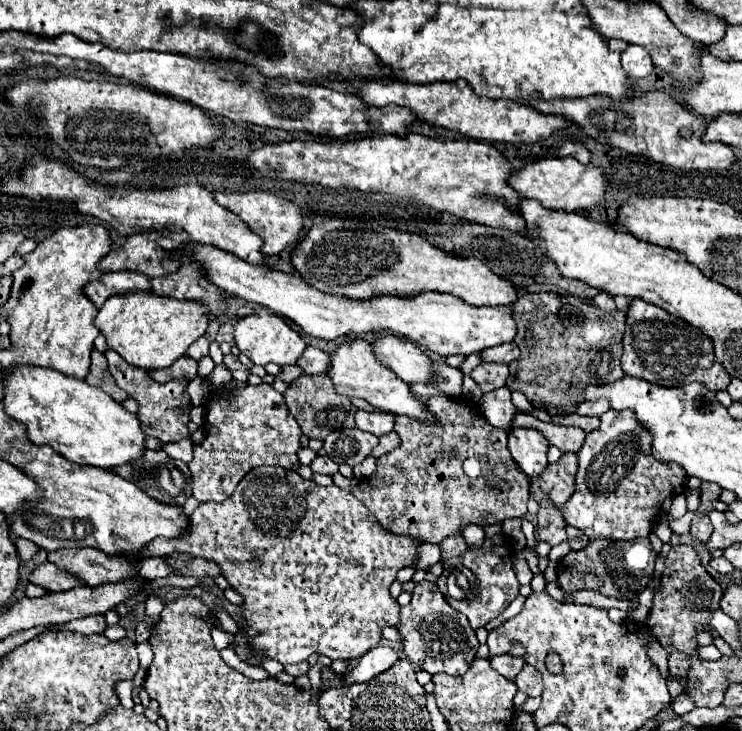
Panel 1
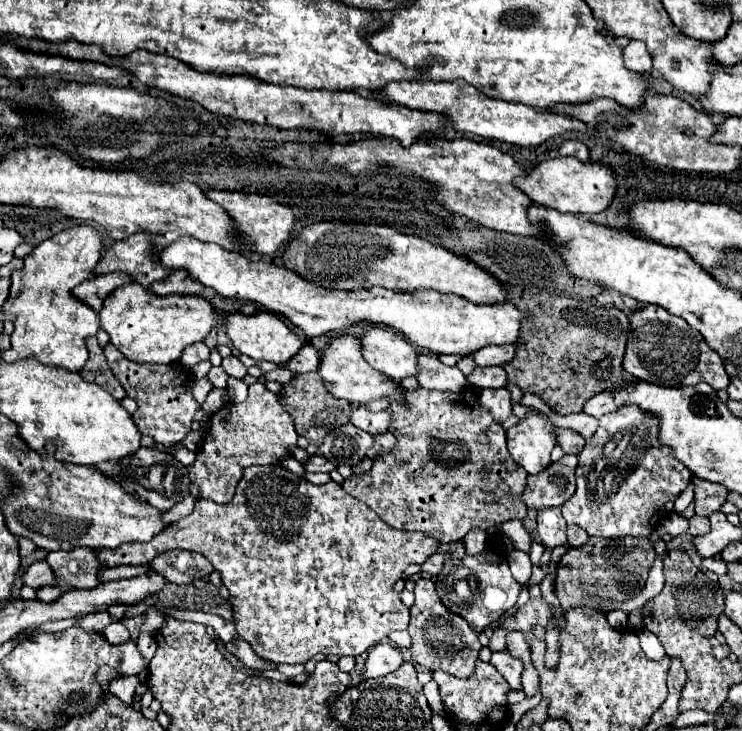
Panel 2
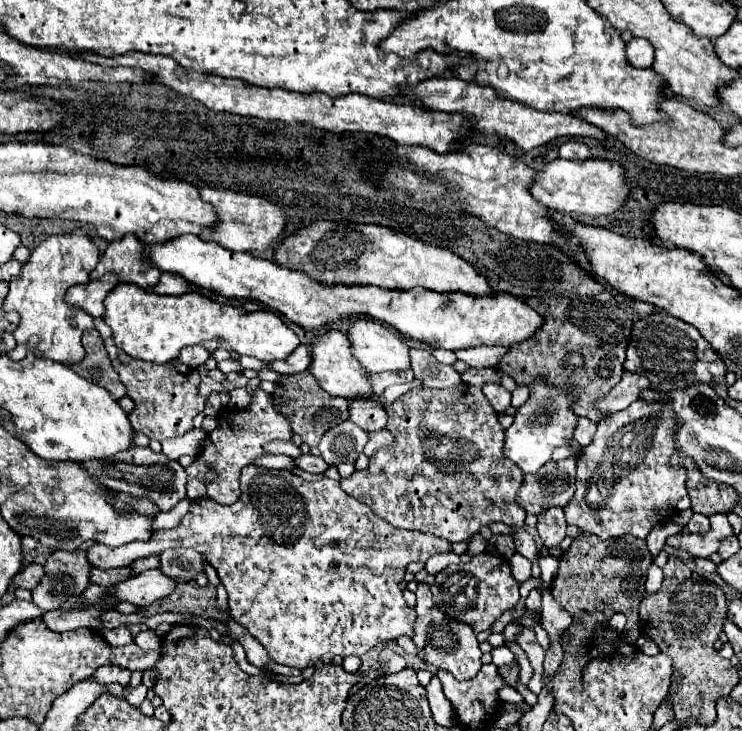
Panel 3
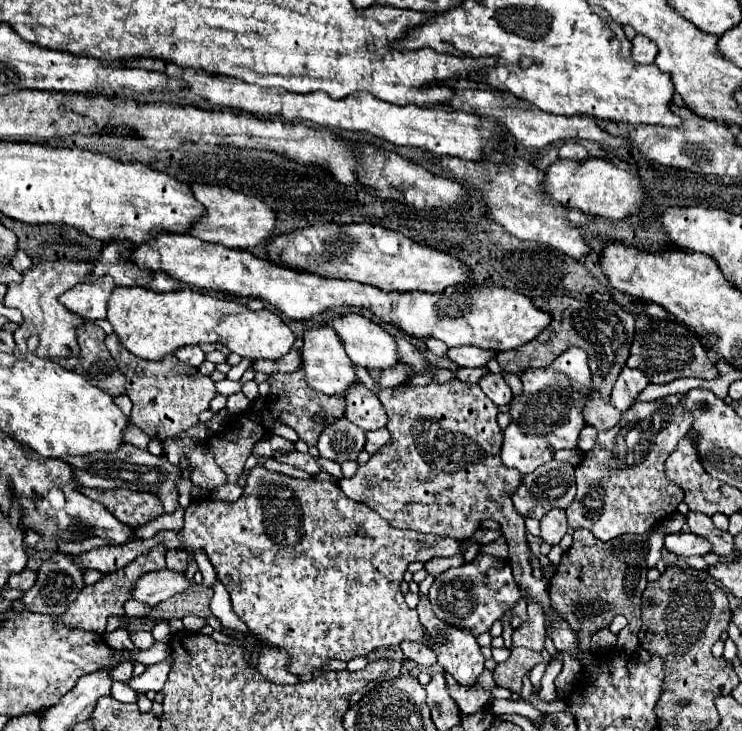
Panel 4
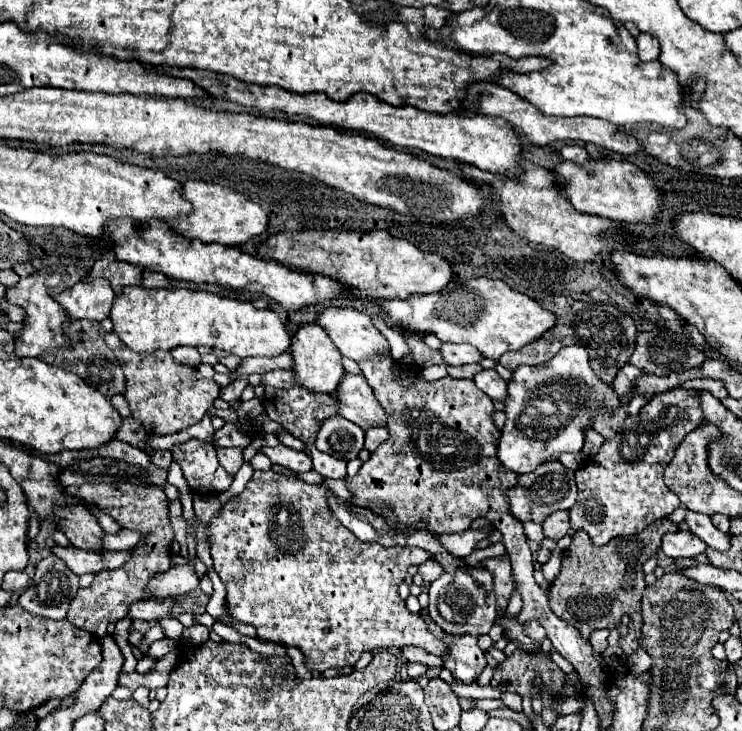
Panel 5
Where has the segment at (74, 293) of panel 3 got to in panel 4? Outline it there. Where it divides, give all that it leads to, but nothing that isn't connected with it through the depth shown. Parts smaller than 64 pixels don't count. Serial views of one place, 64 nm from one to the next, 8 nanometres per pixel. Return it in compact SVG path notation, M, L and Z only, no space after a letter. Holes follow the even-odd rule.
M102 276L94 282L82 282L82 284L76 284L74 288L70 288L68 292L64 292L60 296L60 302L84 316L86 320L98 320L98 318L106 318L106 302L108 302L108 296L110 292L114 290L114 280L112 276Z

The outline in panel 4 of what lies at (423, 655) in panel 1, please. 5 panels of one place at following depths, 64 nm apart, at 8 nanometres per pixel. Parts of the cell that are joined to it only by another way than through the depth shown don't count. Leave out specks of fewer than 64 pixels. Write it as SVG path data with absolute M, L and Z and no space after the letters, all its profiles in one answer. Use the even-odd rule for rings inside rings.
M420 596L420 602L418 602L416 612L420 616L420 622L422 622L424 630L426 630L424 646L428 646L438 656L438 664L446 672L450 672L456 678L456 682L460 682L460 684L474 684L476 682L476 676L484 670L484 656L480 652L480 646L476 642L476 636L468 628L456 628L456 626L444 624L432 612L432 604L430 604L428 596Z

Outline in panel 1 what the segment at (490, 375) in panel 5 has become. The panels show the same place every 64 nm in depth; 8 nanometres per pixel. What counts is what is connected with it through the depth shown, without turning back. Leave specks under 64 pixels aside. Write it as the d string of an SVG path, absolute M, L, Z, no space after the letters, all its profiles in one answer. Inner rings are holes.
M506 386L486 392L480 400L480 408L482 408L482 414L488 420L488 424L492 424L504 432L512 430L512 422L514 422L514 416L518 414L518 410L512 404L510 390Z

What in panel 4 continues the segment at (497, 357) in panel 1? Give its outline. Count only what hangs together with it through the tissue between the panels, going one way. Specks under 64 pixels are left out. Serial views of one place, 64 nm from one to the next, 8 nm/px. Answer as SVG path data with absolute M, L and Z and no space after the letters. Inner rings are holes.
M460 346L460 348L448 350L450 360L454 360L460 366L468 366L468 368L482 368L496 354L498 354L496 350L484 350L484 348L476 348L476 346Z

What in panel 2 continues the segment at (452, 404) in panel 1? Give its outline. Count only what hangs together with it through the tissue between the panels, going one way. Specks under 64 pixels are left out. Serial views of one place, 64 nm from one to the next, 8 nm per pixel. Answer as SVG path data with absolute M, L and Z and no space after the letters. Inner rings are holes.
M414 390L414 392L406 392L408 396L408 408L396 408L396 404L390 406L390 432L396 434L396 448L392 452L382 452L380 456L374 458L374 466L370 472L360 474L360 476L352 476L348 480L344 480L342 488L350 494L356 496L360 502L364 502L366 506L370 506L388 526L396 528L396 530L412 530L412 532L424 532L430 538L436 538L440 542L454 542L454 540L462 540L466 536L466 532L470 528L490 528L496 526L500 522L512 520L512 518L526 518L526 502L524 502L524 490L526 490L526 478L528 474L524 472L524 468L520 468L512 456L508 456L506 450L506 430L496 424L492 420L492 416L488 416L488 412L484 412L484 408L480 408L478 396L472 394L470 390L462 390L462 392L438 392L438 390Z

